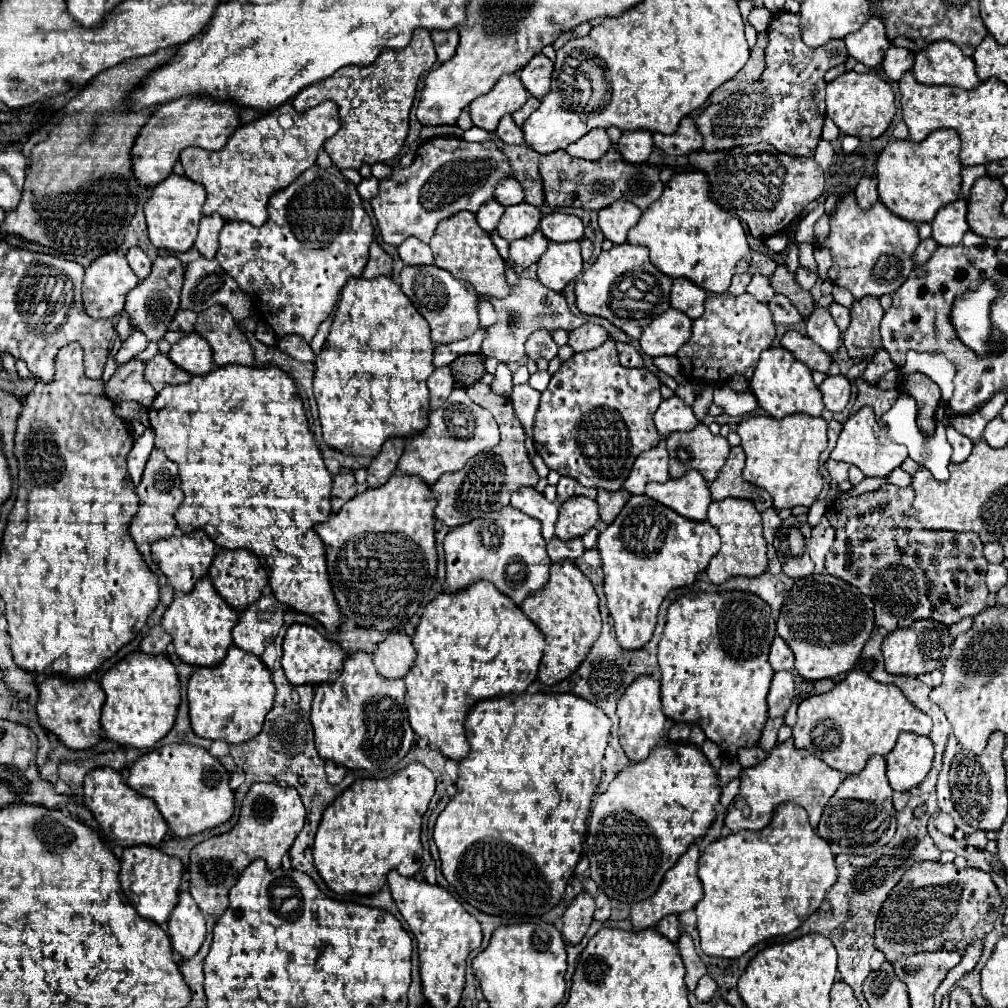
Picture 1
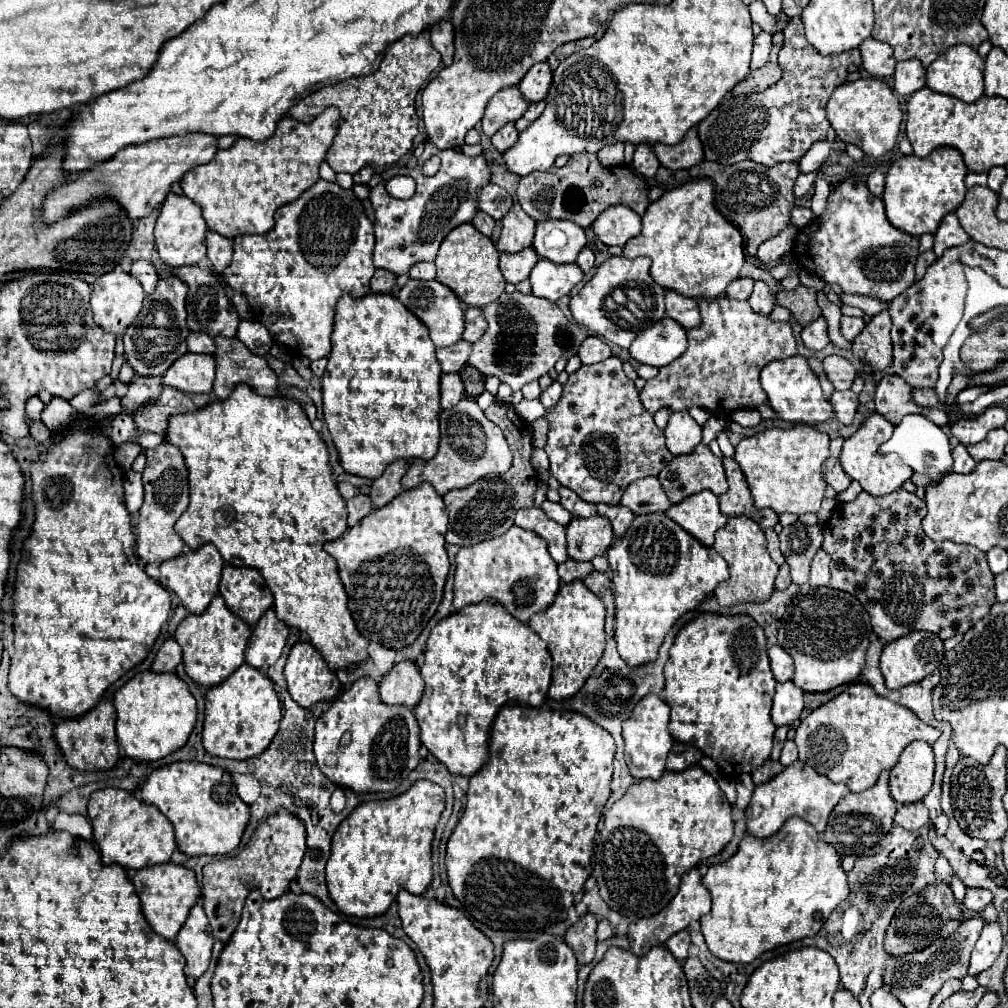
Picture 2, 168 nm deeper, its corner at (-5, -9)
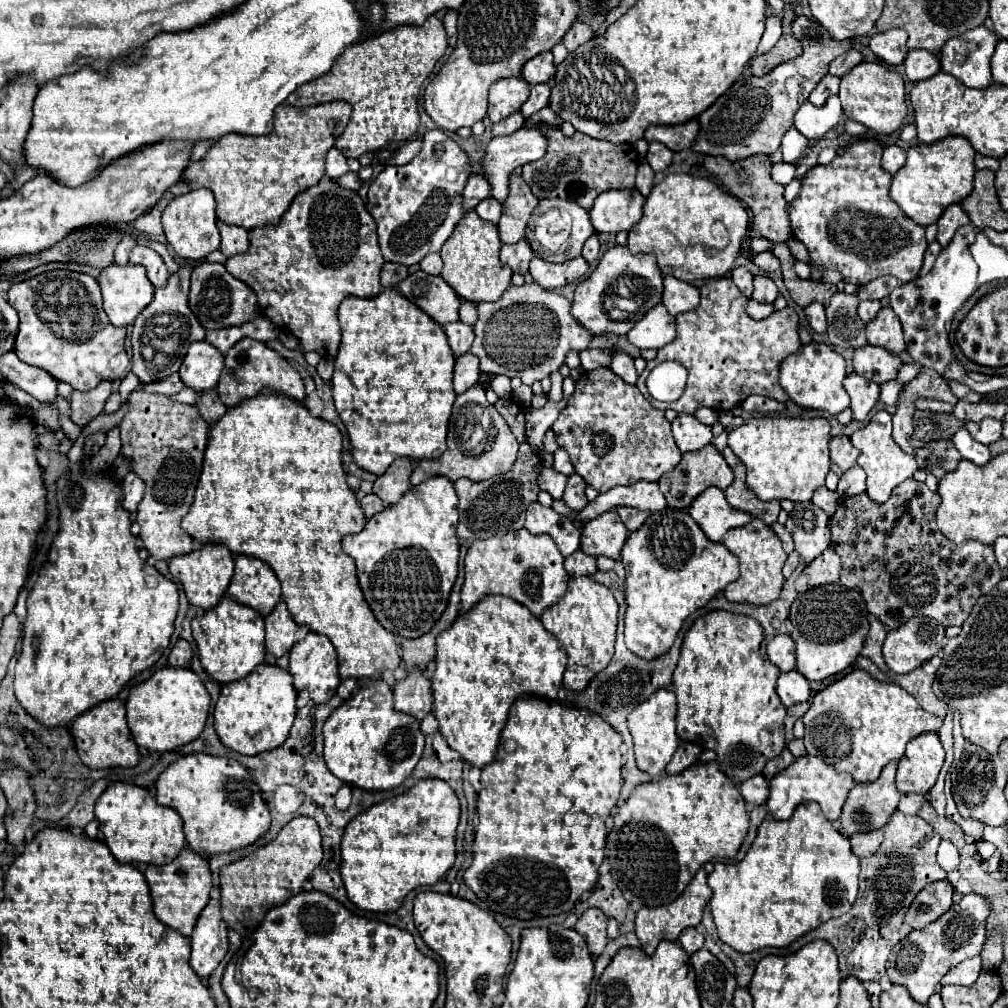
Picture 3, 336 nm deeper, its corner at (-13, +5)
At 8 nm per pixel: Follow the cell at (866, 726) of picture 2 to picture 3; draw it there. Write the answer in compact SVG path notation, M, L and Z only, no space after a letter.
M853 670L845 678L837 680L835 684L823 688L815 694L811 708L803 716L805 722L805 748L811 756L821 756L827 764L831 764L839 772L849 772L855 782L873 782L879 778L883 766L889 760L899 760L905 752L905 744L923 734L923 732L937 732L943 726L943 720L935 714L925 712L917 700L907 694L907 690L899 688L891 682L879 682L871 678L865 670Z

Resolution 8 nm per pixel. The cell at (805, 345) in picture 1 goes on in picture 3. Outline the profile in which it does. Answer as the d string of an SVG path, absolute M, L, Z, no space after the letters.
M867 344L863 348L857 348L853 354L853 372L877 384L893 380L899 366L901 366L901 358L883 350L881 346Z

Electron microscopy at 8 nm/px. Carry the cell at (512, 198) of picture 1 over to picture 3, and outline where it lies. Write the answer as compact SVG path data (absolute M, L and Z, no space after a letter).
M473 174L467 182L467 188L463 190L465 210L473 210L481 200L485 200L489 196L491 196L491 184L487 182L487 178L481 174Z

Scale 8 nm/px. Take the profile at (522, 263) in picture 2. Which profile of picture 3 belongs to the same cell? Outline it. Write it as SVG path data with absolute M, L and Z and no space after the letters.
M521 240L517 244L503 244L503 248L501 248L501 260L507 266L511 266L513 272L527 274L531 258L533 258L533 250L527 240Z

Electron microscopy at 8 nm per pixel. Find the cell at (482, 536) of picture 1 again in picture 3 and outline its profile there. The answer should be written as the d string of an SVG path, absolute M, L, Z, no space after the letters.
M527 528L473 542L465 556L465 582L461 588L461 608L473 608L485 594L503 594L527 606L535 616L555 604L567 588L569 574L563 568L563 554L545 534L531 534Z

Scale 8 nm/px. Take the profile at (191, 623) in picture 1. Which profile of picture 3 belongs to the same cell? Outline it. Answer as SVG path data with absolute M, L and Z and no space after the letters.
M223 596L211 612L203 612L191 620L193 638L197 642L199 660L205 672L221 682L233 682L245 678L257 664L265 660L265 628L263 618L249 606L237 604L235 600Z

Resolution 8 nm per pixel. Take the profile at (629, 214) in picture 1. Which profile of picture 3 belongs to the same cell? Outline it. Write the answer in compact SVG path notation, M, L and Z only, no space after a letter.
M609 190L597 196L591 208L591 222L597 232L631 230L643 214L645 198L639 190Z

